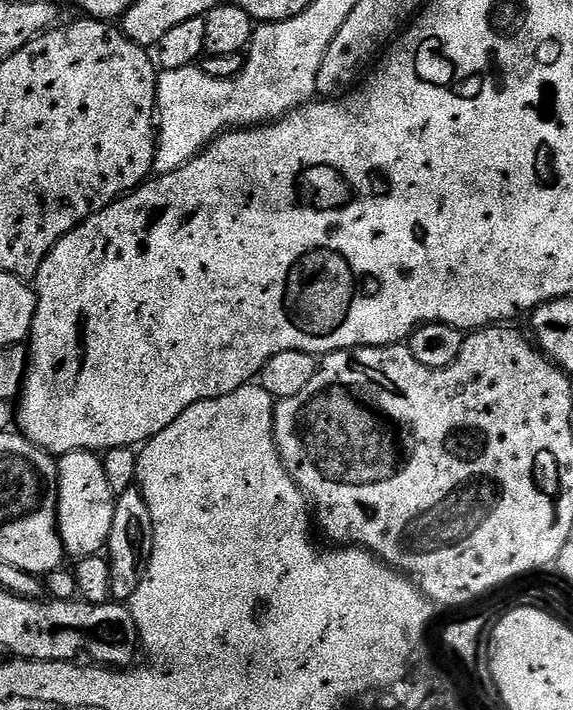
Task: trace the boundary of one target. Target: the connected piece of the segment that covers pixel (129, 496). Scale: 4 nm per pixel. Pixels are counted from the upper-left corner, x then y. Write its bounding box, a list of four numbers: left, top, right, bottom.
[106,487,154,602]

